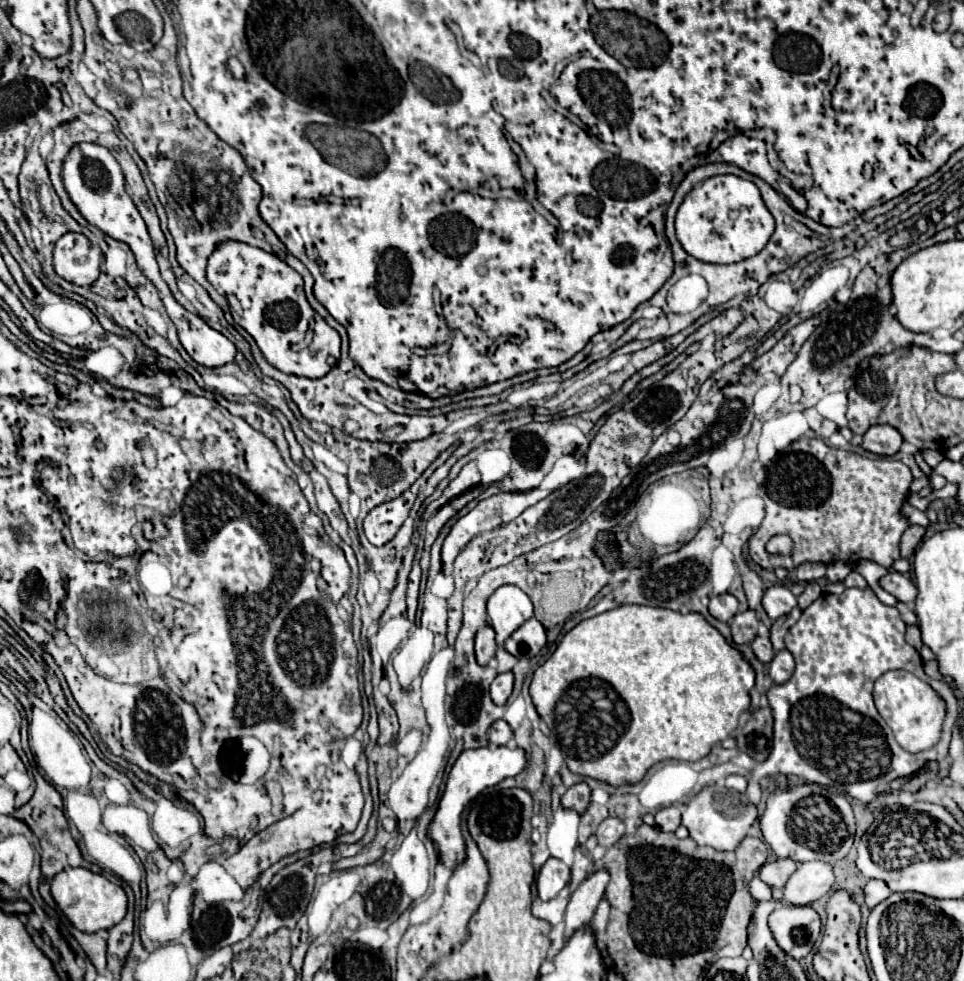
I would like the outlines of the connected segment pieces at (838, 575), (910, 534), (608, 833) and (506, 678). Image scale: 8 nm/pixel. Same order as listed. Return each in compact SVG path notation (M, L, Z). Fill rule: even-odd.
M833 562L827 566L827 580L829 582L843 582L847 574L851 572L851 566L845 562Z
M911 526L911 528L907 528L903 532L903 536L901 536L901 556L909 558L915 552L915 548L921 542L923 536L925 536L925 528L923 526Z
M619 818L603 820L595 832L599 846L613 846L623 834L625 834L625 824Z
M513 672L499 674L491 684L491 700L497 706L503 706L507 702L507 698L511 696L511 690L513 690Z

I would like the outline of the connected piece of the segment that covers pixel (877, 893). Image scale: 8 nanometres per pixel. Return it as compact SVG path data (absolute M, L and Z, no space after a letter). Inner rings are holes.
M869 880L865 886L865 902L869 908L875 908L879 902L891 896L889 886L883 880Z

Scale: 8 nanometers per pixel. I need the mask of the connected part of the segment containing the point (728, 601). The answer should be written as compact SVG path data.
M721 594L721 596L711 596L711 602L709 602L709 614L717 620L723 620L723 622L729 622L735 614L737 614L737 608L739 608L739 602L735 596L731 594Z

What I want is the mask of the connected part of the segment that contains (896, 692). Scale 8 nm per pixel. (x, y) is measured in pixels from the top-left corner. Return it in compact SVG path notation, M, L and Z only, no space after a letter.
M889 670L875 680L873 688L875 708L881 718L889 724L895 740L907 752L921 752L931 748L941 736L941 724L945 718L945 702L929 688L927 682L919 680L907 670Z

